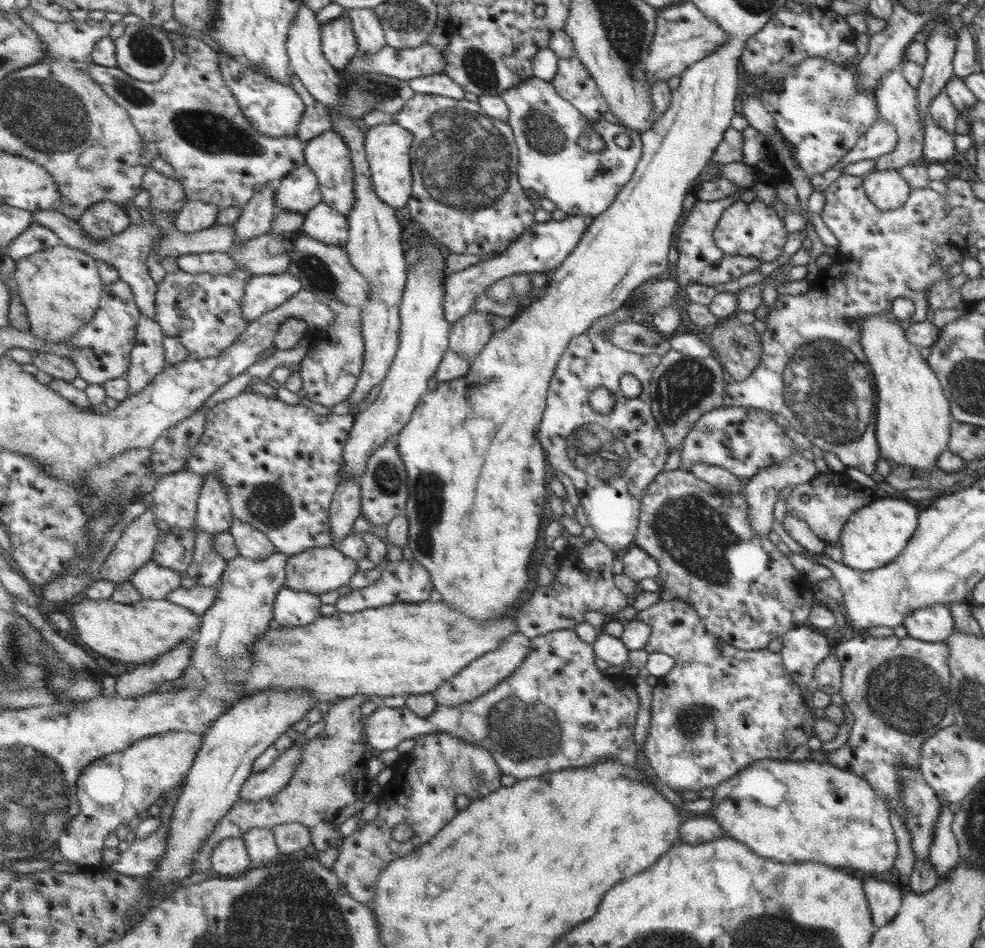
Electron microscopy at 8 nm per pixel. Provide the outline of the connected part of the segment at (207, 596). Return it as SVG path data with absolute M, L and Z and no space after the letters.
M196 584L191 588L178 588L174 590L167 599L179 606L191 610L199 618L203 617L209 608L214 606L220 595L220 587L209 588Z

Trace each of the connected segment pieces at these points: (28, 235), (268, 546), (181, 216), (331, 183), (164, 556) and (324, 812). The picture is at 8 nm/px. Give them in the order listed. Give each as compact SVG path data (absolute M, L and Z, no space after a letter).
M34 223L10 244L5 254L17 262L36 252L43 251L45 248L55 248L62 243L53 230L39 223Z
M234 519L229 532L235 538L239 554L251 560L263 560L278 551L266 533L239 519Z
M190 200L178 214L175 227L181 232L199 232L213 227L217 222L219 207L200 200Z
M335 130L323 132L323 135L317 136L307 143L305 158L306 164L318 176L322 189L323 203L336 208L346 217L349 216L350 212L353 211L355 203L357 203L357 196L354 191L354 161L347 141Z
M170 527L169 532L159 536L152 560L187 575L194 561L196 533L195 530Z
M365 695L352 696L350 699L339 699L331 706L326 719L326 728L315 738L304 741L303 760L295 769L293 778L290 783L281 791L277 792L275 796L268 801L247 801L239 799L235 806L229 811L227 816L224 816L210 838L206 840L201 851L194 858L194 872L203 872L207 874L212 869L212 854L214 848L221 844L227 838L241 838L245 836L252 828L269 828L278 827L285 823L300 822L306 824L311 829L311 834L314 836L312 844L317 851L329 850L329 848L338 848L341 846L339 842L343 842L344 838L340 840L341 834L332 828L335 824L335 818L339 816L339 812L359 801L367 792L369 792L369 781L367 777L367 752L370 751L375 755L374 750L368 744L368 738L365 735L365 726L363 726L362 706L366 702L372 700L381 705L384 704L383 697L368 697Z

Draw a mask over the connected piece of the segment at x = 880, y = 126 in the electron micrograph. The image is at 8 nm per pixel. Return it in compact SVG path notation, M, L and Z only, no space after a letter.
M879 116L859 137L855 145L840 157L842 169L857 160L871 160L881 155L887 155L893 151L895 143L897 143L897 134L895 134L893 126Z

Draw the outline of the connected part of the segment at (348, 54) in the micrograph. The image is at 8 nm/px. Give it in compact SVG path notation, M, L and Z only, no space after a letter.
M347 11L340 18L322 26L322 46L327 61L341 73L361 53Z

